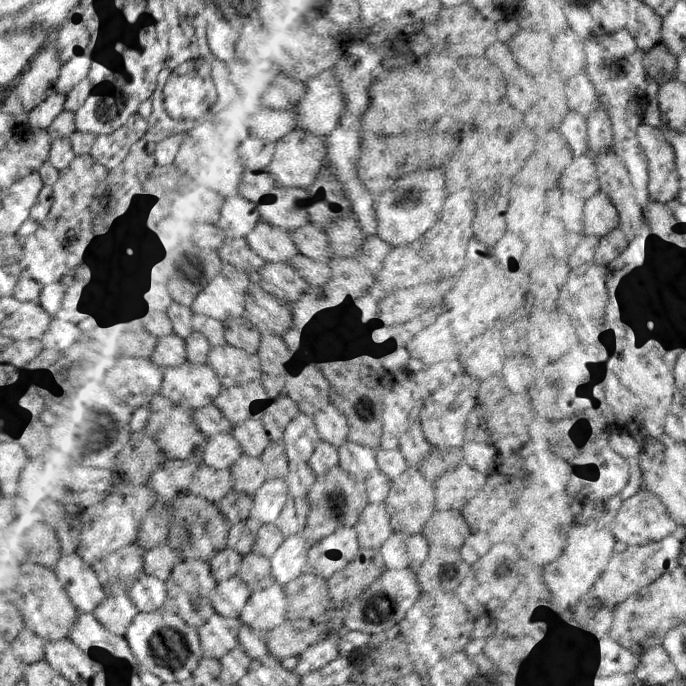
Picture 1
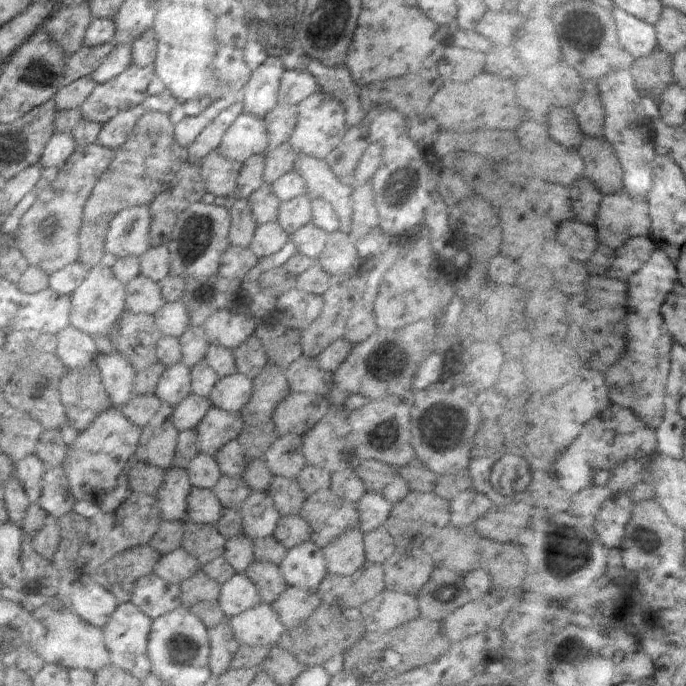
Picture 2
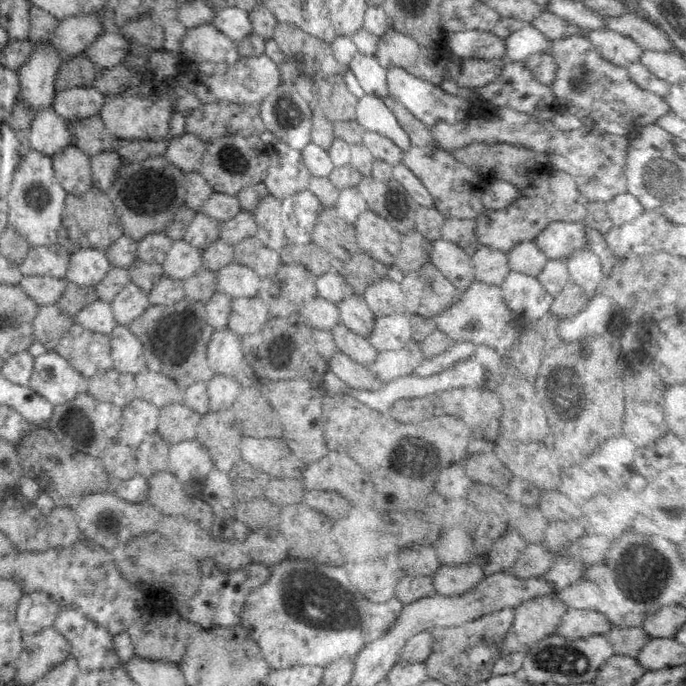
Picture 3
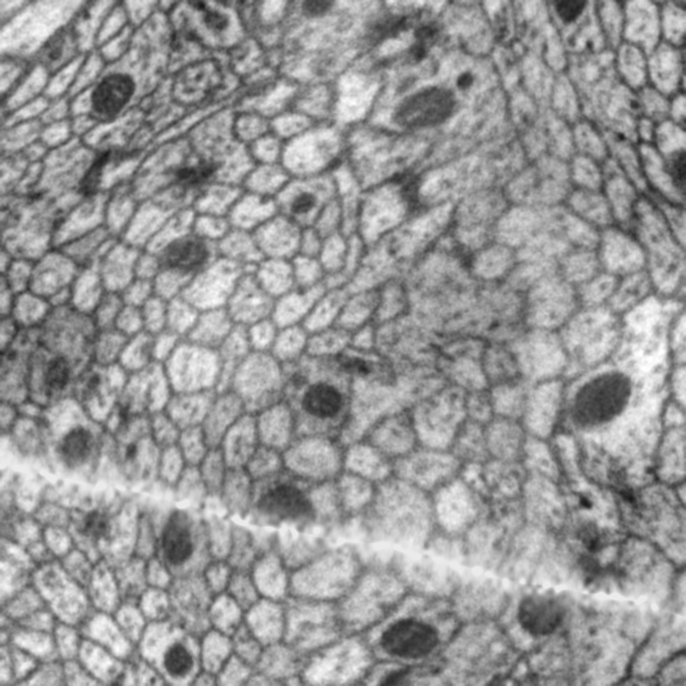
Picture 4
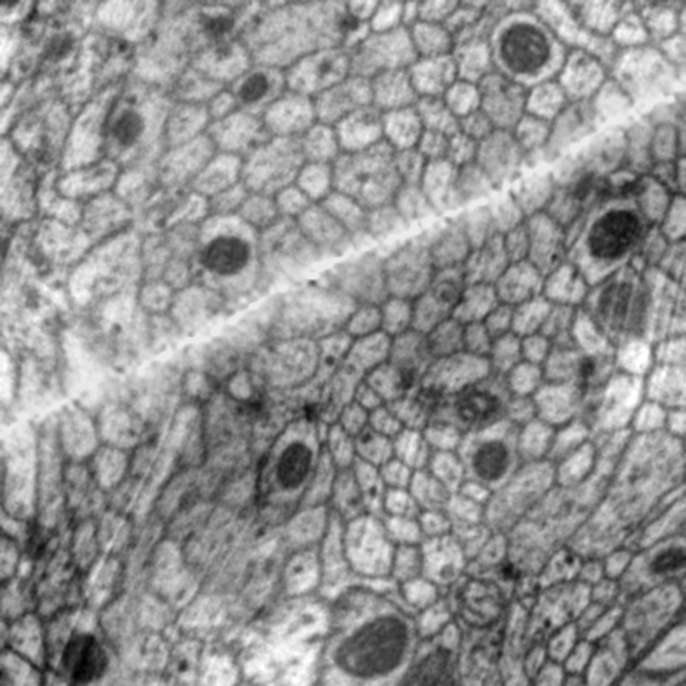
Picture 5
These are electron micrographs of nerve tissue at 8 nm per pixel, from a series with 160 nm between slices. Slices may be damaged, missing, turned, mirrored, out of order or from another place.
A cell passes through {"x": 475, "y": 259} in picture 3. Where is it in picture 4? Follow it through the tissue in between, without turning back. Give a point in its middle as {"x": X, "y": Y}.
{"x": 269, "y": 179}

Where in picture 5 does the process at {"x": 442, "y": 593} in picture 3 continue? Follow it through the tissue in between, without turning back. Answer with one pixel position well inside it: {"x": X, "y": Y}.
{"x": 76, "y": 438}

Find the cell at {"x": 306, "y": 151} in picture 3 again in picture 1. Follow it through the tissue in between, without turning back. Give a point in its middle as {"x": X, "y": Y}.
{"x": 171, "y": 350}

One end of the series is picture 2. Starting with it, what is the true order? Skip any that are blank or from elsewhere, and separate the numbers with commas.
2, 5, 1, 4, 3

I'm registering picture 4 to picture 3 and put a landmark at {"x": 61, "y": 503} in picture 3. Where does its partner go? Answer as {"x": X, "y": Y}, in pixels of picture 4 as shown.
{"x": 516, "y": 658}

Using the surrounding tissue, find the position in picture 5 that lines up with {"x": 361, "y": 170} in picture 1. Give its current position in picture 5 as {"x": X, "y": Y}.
{"x": 325, "y": 486}

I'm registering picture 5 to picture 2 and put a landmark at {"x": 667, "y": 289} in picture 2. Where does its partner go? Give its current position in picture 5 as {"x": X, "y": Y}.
{"x": 13, "y": 388}

